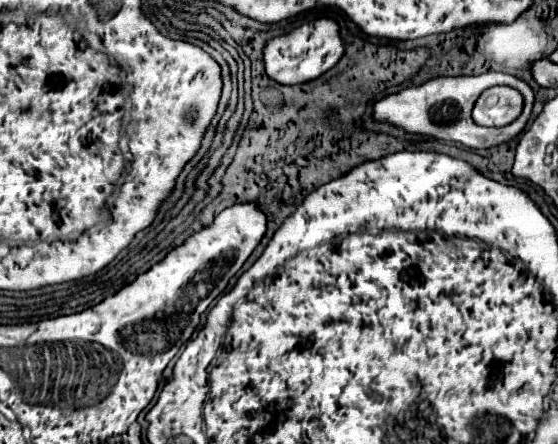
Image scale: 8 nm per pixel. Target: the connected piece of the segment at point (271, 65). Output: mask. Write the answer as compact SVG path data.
M319 18L315 22L295 28L291 34L277 36L265 46L265 70L269 78L279 84L301 84L319 78L323 72L333 68L343 56L343 40L339 36L339 26L331 18Z

